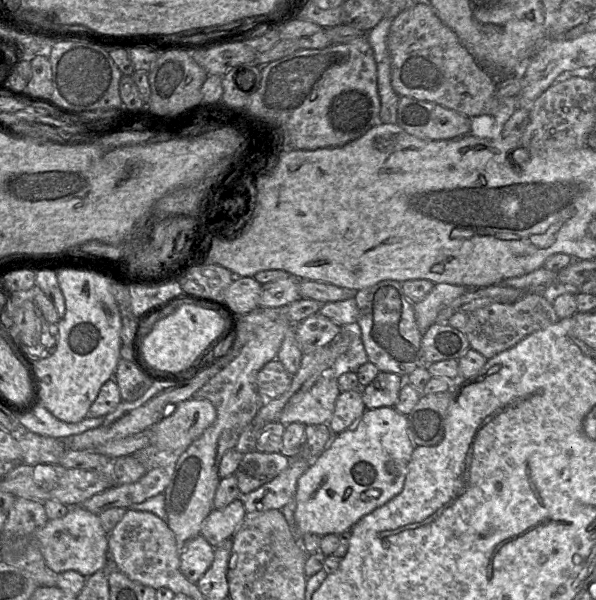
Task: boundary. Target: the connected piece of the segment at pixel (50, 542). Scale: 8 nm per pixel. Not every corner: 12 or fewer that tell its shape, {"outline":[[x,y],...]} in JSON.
{"outline":[[81,506],[37,530],[46,565],[106,571],[108,533]]}

